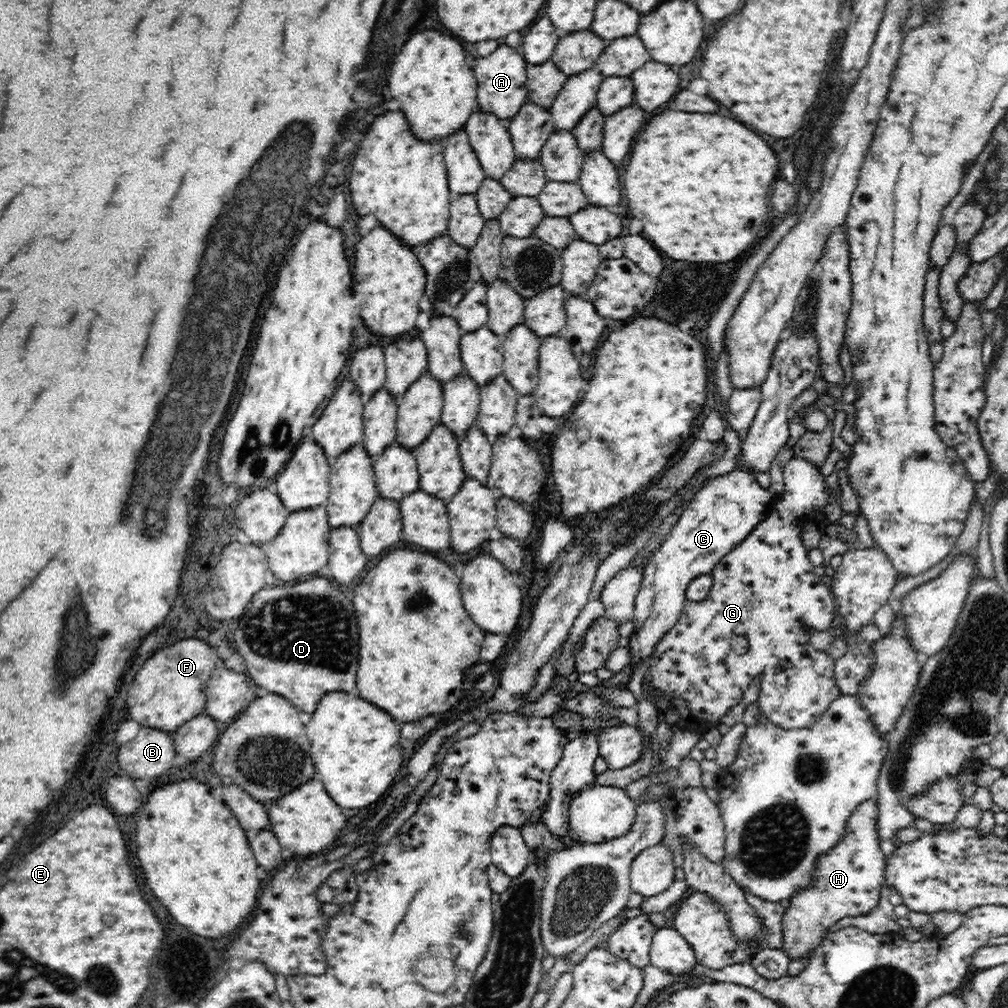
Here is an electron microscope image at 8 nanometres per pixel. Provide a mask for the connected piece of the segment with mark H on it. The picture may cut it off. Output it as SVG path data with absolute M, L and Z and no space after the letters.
M875 800L864 802L850 816L847 834L838 847L832 848L818 858L814 872L814 888L798 892L799 896L787 904L784 916L784 949L790 958L800 956L816 948L826 928L840 918L868 914L878 906L880 884L884 880L884 861L880 850L880 839L876 833L878 807Z

